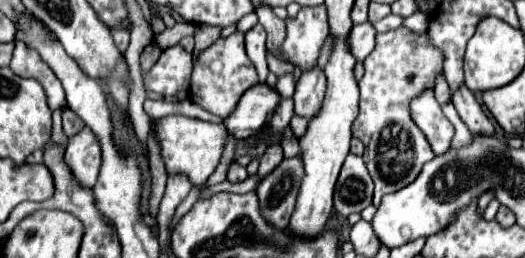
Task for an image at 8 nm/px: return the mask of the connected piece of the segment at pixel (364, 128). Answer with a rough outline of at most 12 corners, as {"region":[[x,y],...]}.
{"region":[[404,28],[376,34],[352,136],[386,192],[434,158],[408,102],[442,72]]}

